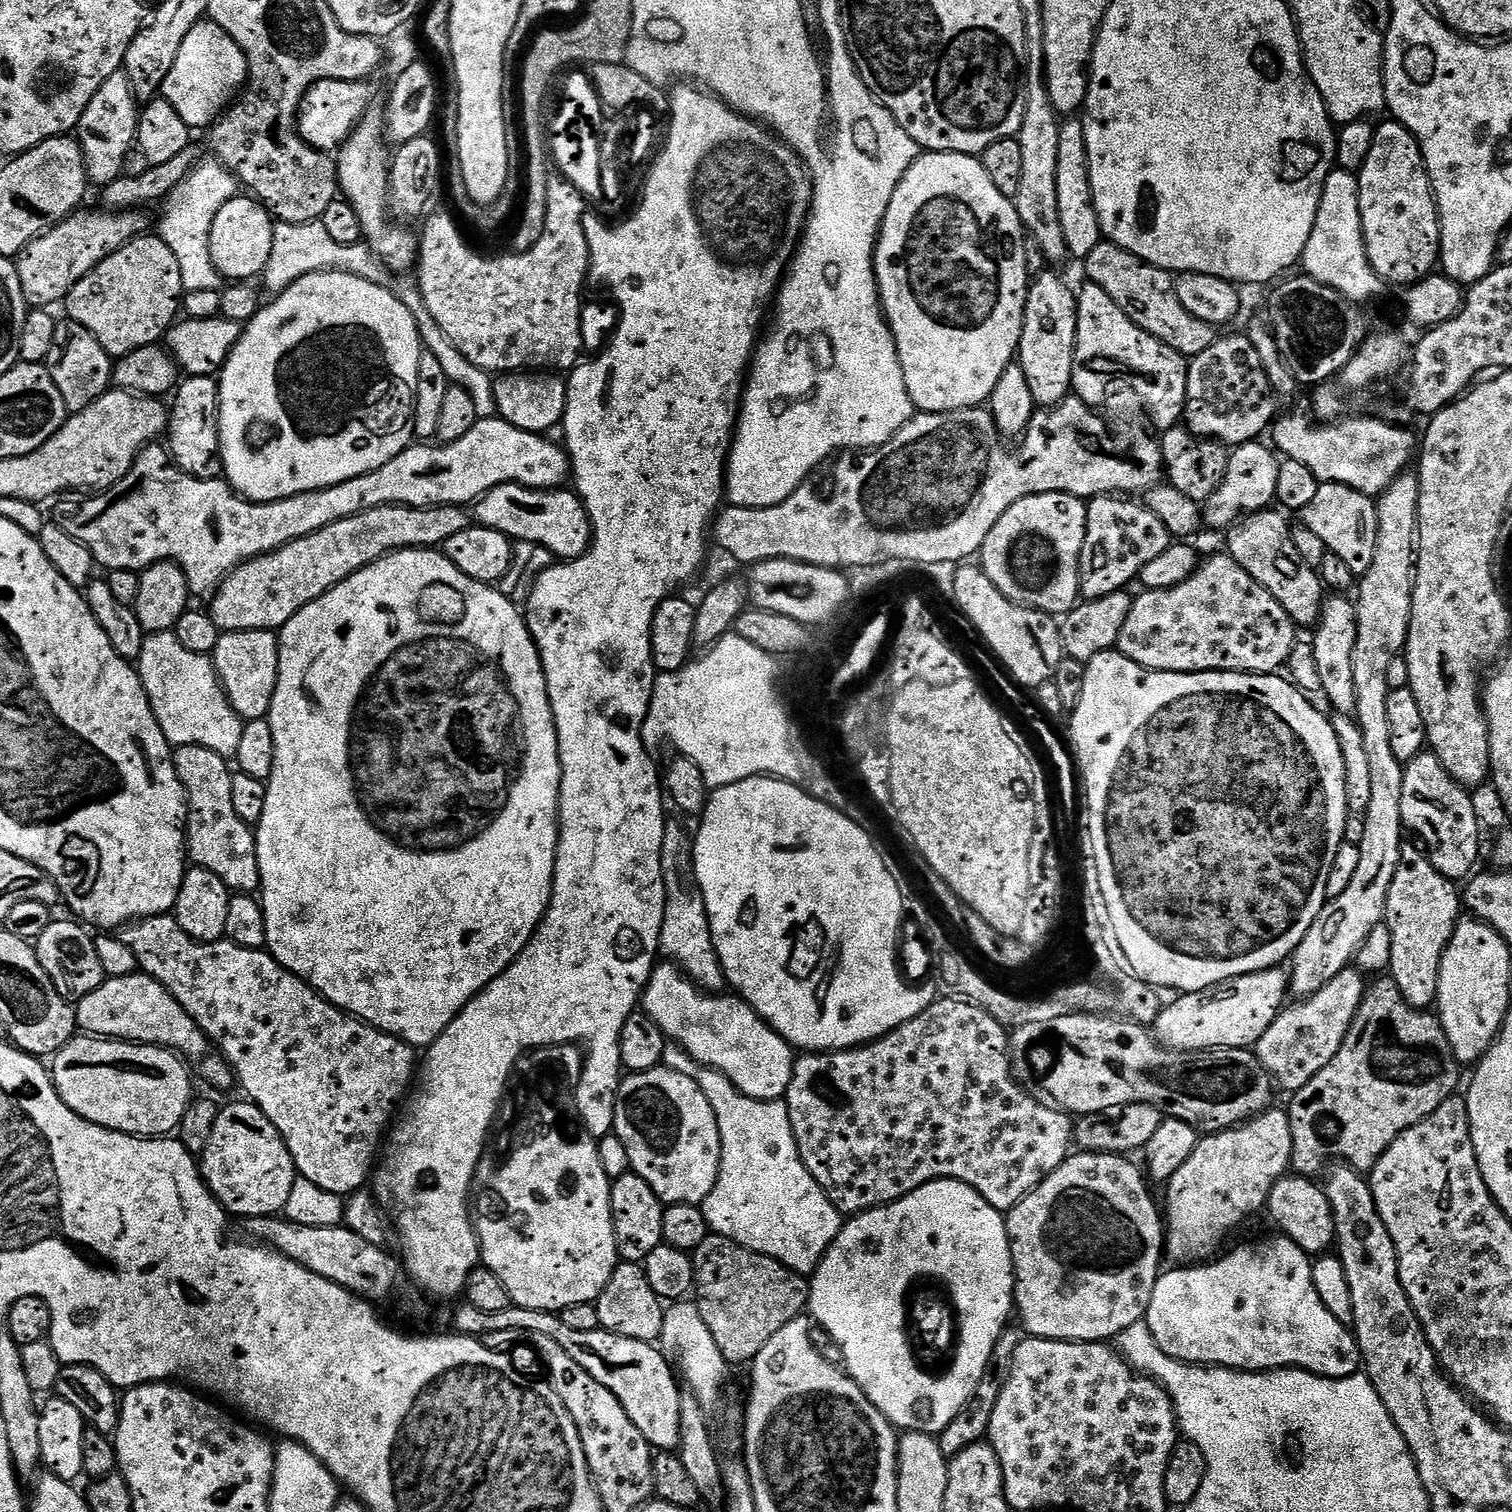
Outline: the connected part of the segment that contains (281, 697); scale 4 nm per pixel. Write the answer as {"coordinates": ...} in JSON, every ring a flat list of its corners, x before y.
{"coordinates":[[403,548,401,552,391,552,370,566,355,572,338,586,334,586,322,598,310,602,290,622,279,629,280,665,278,666,278,682,274,690,272,705,266,717,270,730,274,734,274,770,267,780,266,810,262,810,260,823,255,825,256,853,258,854,258,870,260,871,260,891,258,899,264,908,266,918,266,948,272,957,286,970,290,970,298,978,302,978,312,989,325,1000,329,1000,335,1008,347,1012,372,1028,382,1030,399,1040,405,1040,417,1050,427,1049,454,1022,457,1014,470,1003,494,978,498,978,515,960,530,942,536,932,544,912,552,897,552,879,556,865,556,847,560,837,560,747,554,714,550,706,550,698,546,690,546,674,540,661,532,636,528,632,525,617,491,584,483,584,458,570,454,562,444,557,443,551,431,548]]}

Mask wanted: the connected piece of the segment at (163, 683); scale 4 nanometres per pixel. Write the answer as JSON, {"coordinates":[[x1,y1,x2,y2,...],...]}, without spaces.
{"coordinates":[[175,631,154,632,145,639,142,654,138,661,140,680,148,695,150,706,158,718,158,726,162,726,162,734,166,734,168,743,173,746,193,744,206,746,206,750,214,750,214,754,225,758,235,757,238,745,242,739,245,721,240,719,228,702,228,696,216,677,216,665,211,656,190,654,182,642,178,642]]}

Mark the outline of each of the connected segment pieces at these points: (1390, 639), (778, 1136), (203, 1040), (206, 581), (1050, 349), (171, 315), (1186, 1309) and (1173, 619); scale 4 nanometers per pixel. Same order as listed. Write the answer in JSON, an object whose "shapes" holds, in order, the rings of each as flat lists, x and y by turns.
{"shapes":[[[1412,470,1403,472,1397,480,1390,482,1381,496,1375,497,1378,538,1374,546,1374,562,1370,570,1359,577,1354,592,1358,618,1358,642,1354,642,1354,719,1362,730,1362,742,1366,745,1366,759,1370,765,1370,806,1362,814,1364,829,1354,879,1343,894,1325,903,1318,918,1314,918,1314,926,1306,930,1306,938,1302,938,1290,957,1290,992,1296,998,1313,996,1326,986,1326,982,1330,982,1330,978,1338,978,1338,974,1357,959,1370,932,1382,924,1386,894,1390,890,1390,882,1394,882,1394,870,1398,870,1400,865,1400,847,1406,837,1402,822,1405,765,1394,758,1390,747,1390,722,1386,715,1386,698,1390,689,1386,673,1390,662,1401,659,1412,617,1420,530,1419,497,1420,478]],[[679,1046,665,1047,662,1064,678,1074,694,1078,694,1082,698,1082,698,1090,706,1094,706,1102,710,1102,718,1118,718,1134,722,1142,720,1176,702,1205,709,1229,717,1236,725,1236,744,1248,782,1262,793,1272,815,1272,834,1238,838,1238,842,1217,840,1211,826,1198,818,1182,814,1182,798,1154,787,1103,784,1100,755,1100,744,1096,721,1072,700,1064]],[[137,970,130,976,105,979,98,990,86,994,76,1005,76,1027,93,1038,122,1040,133,1044,155,1044,179,1054,208,1084,216,1088,233,1087,234,1077,228,1061,214,1050,206,1033,182,1010,182,1006,154,978]],[[499,418,477,420,467,434,462,434,462,438,436,448,431,448,433,445,428,442,413,443,390,458,386,466,376,466,370,474,352,474,349,480,341,479,338,486,303,492,269,504,253,504,251,500,236,495,223,479,199,480,186,474,173,464,163,443,153,442,137,454,130,470,119,482,105,492,88,498,66,521,66,527,74,538,78,538,78,542,82,542,82,546,86,546,86,550,90,550,101,569,114,572,130,570,139,574,152,564,171,562,186,574,188,590,193,597,208,598,238,565,245,564,247,560,278,550,306,534,314,534,314,530,322,530,322,526,330,526,330,522,350,518,371,508,387,504,404,504,407,508,437,508,451,504,468,506,494,490,494,486,503,484,521,484,527,488,567,485,570,461,567,451,557,444,551,444,543,435,527,432]],[[1044,272,1028,286,1026,310,1022,322,1018,363,1026,374,1037,407,1052,407,1060,404,1072,392,1074,370,1074,346,1076,345,1077,293,1060,276]],[[145,234,137,236,129,244,110,254,97,268,90,270,90,274,82,277,64,297,62,308,68,311,65,312,67,319,78,322,78,326,86,326,86,330,90,330,94,338,98,338,109,356,119,358,142,346,160,344,168,329,177,323,184,293,181,271,174,251,166,246,159,235]],[[1283,1234,1275,1235,1269,1240,1262,1241,1261,1244,1244,1244,1241,1248,1234,1249,1229,1256,1221,1255,1203,1266,1176,1266,1171,1269,1173,1272,1165,1271,1161,1274,1156,1279,1154,1294,1150,1298,1146,1317,1154,1342,1158,1342,1160,1349,1170,1358,1193,1366,1234,1368,1238,1372,1271,1372,1273,1368,1305,1368,1307,1372,1313,1372,1315,1376,1325,1376,1335,1380,1357,1375,1362,1368,1360,1347,1356,1344,1355,1335,1350,1331,1349,1325,1338,1322,1338,1318,1334,1318,1334,1314,1330,1314,1330,1310,1322,1306,1322,1298,1318,1298,1318,1290,1314,1290,1313,1261,1308,1253,1302,1251,1291,1238]],[[1227,554,1212,556,1209,560,1207,557,1184,584,1179,584,1166,590,1154,590,1153,592,1144,590,1141,593,1140,597,1137,595,1133,599,1130,606,1130,614,1126,618,1126,626,1122,626,1118,650,1126,658,1138,662,1138,666,1147,668,1150,672,1251,672,1253,674,1276,674,1287,665,1290,654,1298,642,1298,636,1296,636,1298,626,1292,621,1290,614,1286,614,1286,610,1282,610,1282,606,1278,606,1274,594,1270,594,1261,584,1254,582,1254,578,1250,578,1250,574,1246,574,1246,570,1242,566,1238,566,1238,562,1234,562,1234,558]]]}

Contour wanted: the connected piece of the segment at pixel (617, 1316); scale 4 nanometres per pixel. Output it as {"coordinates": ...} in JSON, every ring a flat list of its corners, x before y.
{"coordinates":[[620,1262,610,1274,610,1282,595,1300,598,1310,598,1322,605,1332,613,1332,622,1338,647,1340,656,1342,663,1334,663,1318,665,1305,654,1289,650,1287,650,1278,646,1278,646,1270,640,1262]]}

